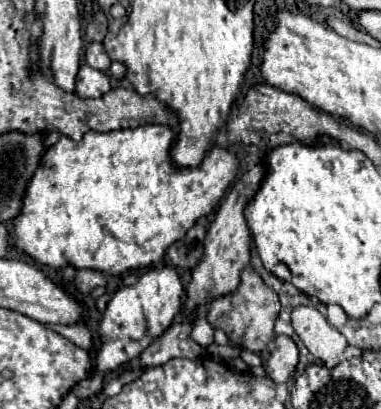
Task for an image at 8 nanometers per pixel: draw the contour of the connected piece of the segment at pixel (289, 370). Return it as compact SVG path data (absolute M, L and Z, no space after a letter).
M277 336L271 346L271 356L265 364L267 376L275 384L283 384L295 374L297 362L299 362L299 352L297 352L295 342L287 336Z

